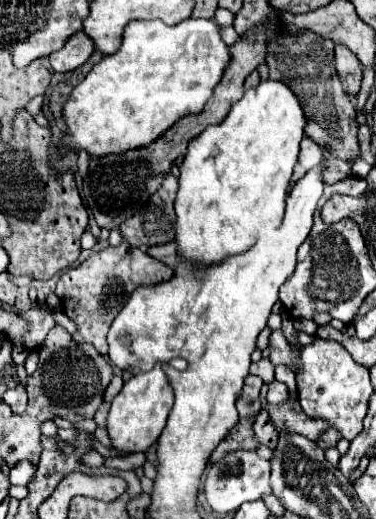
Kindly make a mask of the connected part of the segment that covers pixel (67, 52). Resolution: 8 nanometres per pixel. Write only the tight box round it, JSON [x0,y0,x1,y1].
[49,32,93,72]

